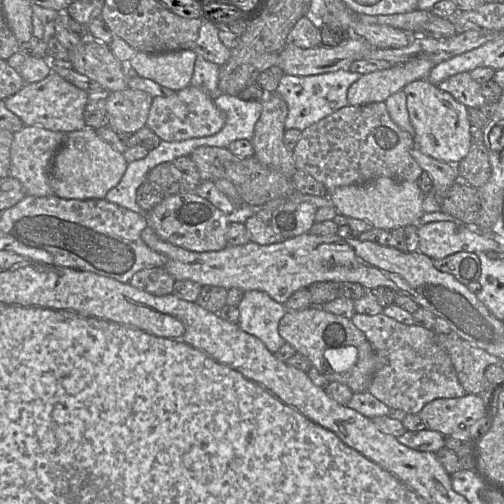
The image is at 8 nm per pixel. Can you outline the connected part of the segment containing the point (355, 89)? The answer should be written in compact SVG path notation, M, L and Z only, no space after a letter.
M414 58L404 63L392 64L388 69L362 75L348 88L349 105L384 102L390 95L418 79L426 79L435 64L425 58Z

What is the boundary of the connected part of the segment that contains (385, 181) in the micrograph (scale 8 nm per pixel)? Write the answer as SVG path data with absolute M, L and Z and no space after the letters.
M379 177L365 184L339 187L331 191L328 197L336 208L337 215L361 219L375 228L388 231L418 223L424 215L422 203L425 194L419 188L417 181L396 181L388 177Z

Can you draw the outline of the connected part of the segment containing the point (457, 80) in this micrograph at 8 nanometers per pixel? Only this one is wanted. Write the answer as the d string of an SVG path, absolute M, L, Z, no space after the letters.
M469 72L455 74L436 86L440 90L450 93L456 101L466 107L477 108L486 103L481 84L471 78Z

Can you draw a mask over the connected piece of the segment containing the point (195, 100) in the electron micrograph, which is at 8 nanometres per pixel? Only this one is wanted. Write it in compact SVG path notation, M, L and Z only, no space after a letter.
M189 85L170 96L154 97L146 126L163 141L174 142L212 136L225 125L226 115L202 89Z

